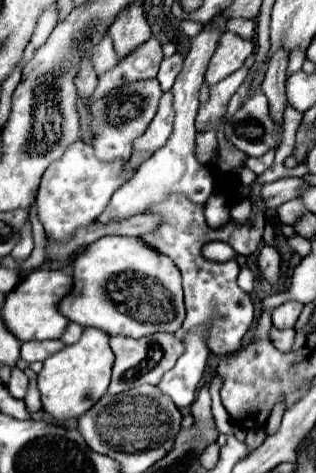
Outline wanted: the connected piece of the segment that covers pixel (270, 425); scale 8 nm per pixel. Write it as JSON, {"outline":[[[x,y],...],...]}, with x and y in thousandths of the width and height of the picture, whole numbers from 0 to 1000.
{"outline":[[[896,841],[877,850],[858,879],[848,884],[839,901],[832,903],[839,915],[851,922],[877,913],[883,907],[896,875],[902,871],[902,858],[896,854]]]}

